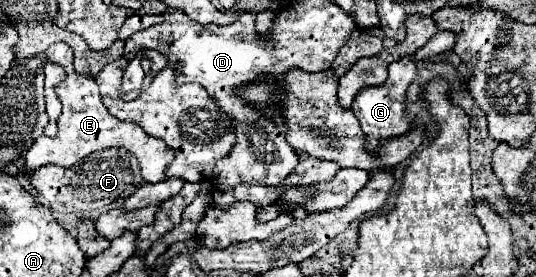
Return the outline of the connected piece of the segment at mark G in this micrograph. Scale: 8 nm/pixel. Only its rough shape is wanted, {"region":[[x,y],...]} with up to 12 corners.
{"region":[[407,57],[383,85],[365,87],[353,113],[373,151],[411,129]]}

